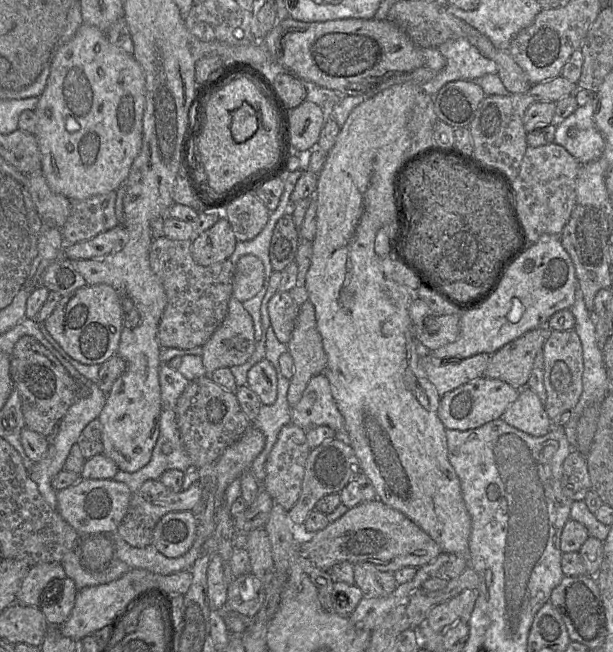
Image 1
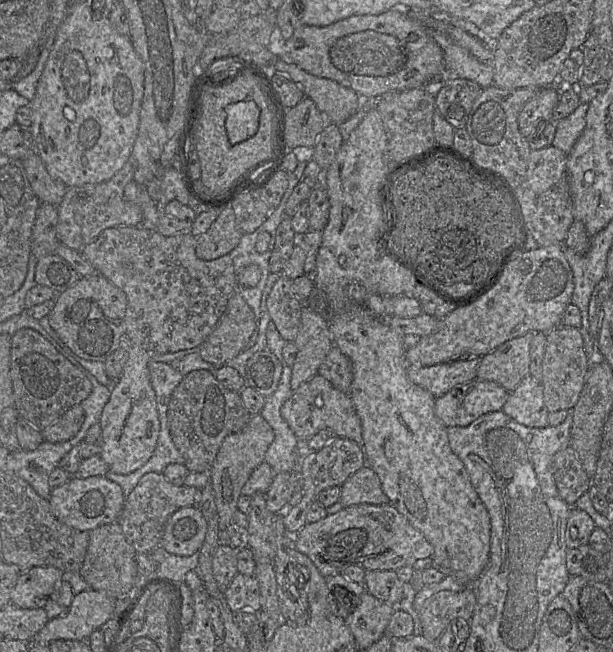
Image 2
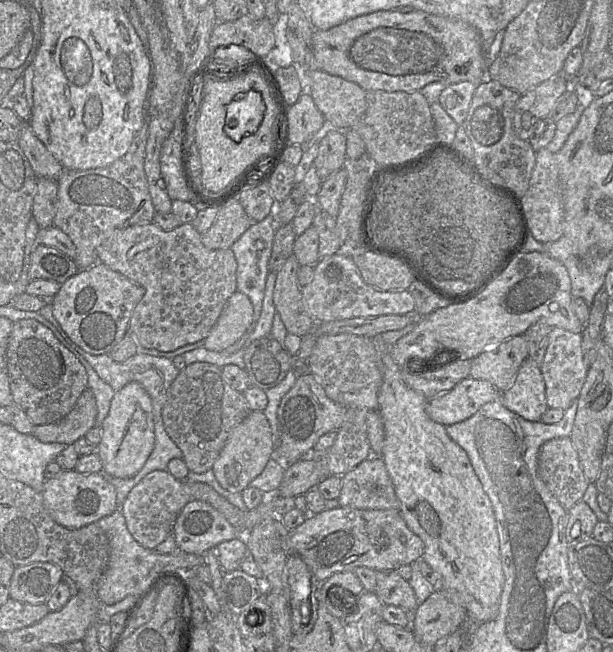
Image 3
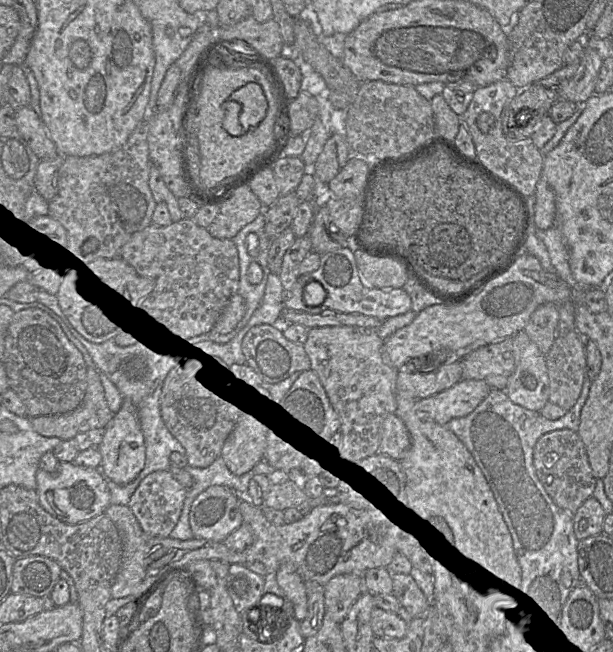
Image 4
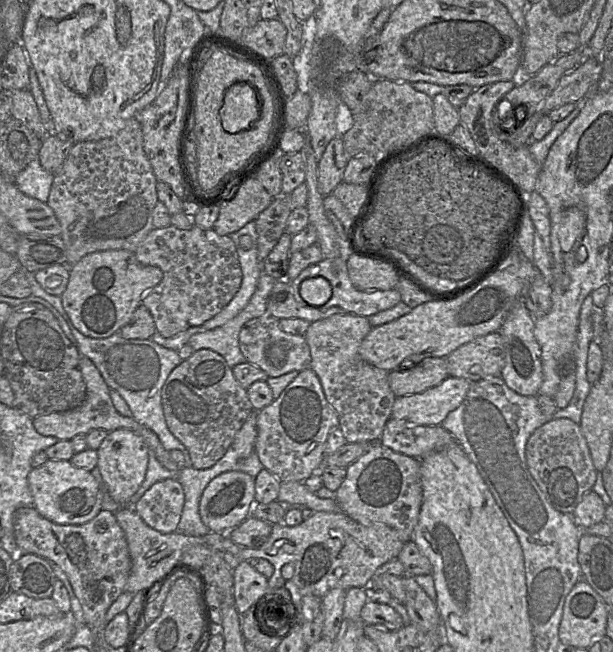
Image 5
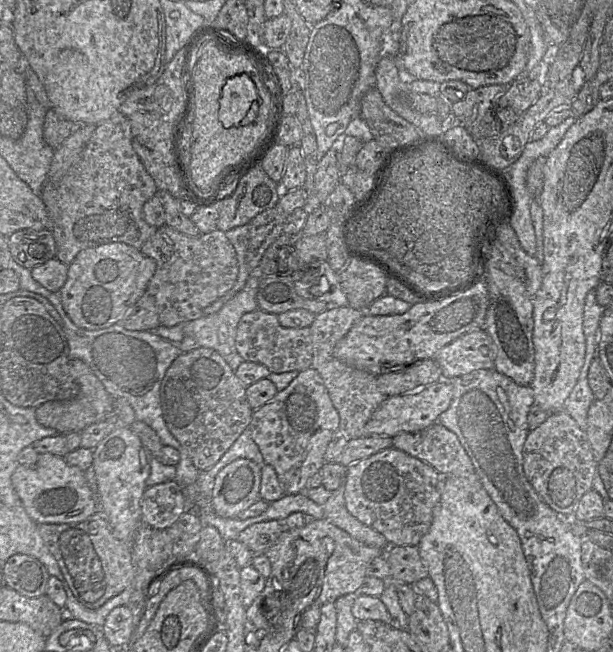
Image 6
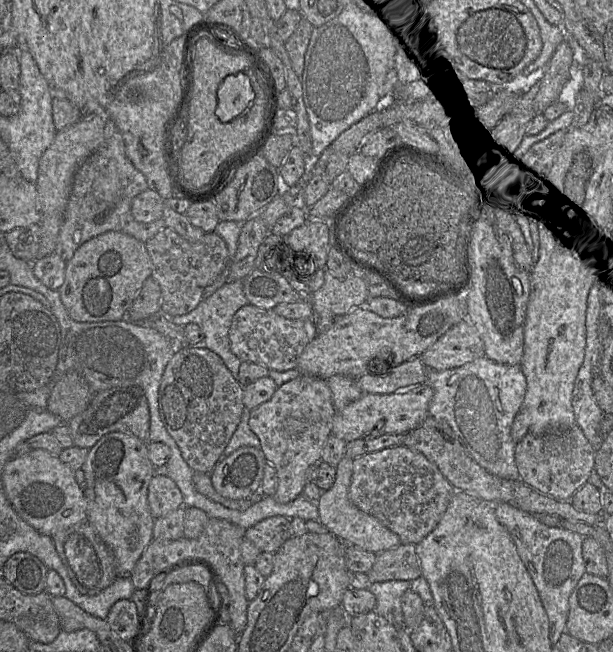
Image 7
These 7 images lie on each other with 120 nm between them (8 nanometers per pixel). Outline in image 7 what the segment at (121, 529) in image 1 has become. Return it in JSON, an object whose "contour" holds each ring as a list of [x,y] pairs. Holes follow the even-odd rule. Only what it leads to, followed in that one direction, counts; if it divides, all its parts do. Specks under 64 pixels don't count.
{"contour":[[[154,475],[148,487],[148,505],[154,519],[184,506],[183,495],[168,475]]]}

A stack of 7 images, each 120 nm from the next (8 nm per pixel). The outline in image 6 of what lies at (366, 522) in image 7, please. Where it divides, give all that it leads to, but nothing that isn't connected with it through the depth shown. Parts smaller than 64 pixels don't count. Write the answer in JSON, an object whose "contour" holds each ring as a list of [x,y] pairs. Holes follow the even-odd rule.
{"contour":[[[345,481],[332,491],[323,505],[324,518],[368,546],[388,549],[391,545],[380,532],[363,524],[347,510],[344,491]]]}

